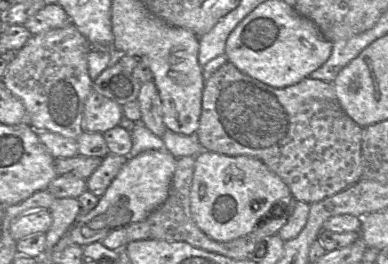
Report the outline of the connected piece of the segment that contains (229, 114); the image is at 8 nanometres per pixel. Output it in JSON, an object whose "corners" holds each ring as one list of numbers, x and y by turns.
{"corners":[[227,61,204,83,201,102,201,115,196,137,202,145,204,151,215,152,228,156,248,155,261,160,271,171,276,173,284,181,296,201,303,201,308,204,313,204,345,190,362,178,363,167,361,144,363,129,363,127,359,126,344,112,338,101,332,83,305,78,292,86,277,89,242,73,233,64]]}

